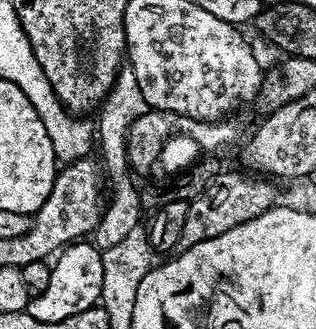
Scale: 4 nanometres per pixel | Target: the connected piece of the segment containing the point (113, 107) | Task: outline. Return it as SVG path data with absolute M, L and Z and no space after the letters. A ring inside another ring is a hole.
M123 66L110 93L101 103L98 109L98 121L96 120L96 135L98 138L98 151L101 151L100 161L105 178L110 181L112 187L112 197L110 203L101 212L100 223L96 226L92 234L94 245L101 252L106 251L119 244L121 240L131 232L134 227L141 225L144 217L144 210L141 205L140 190L138 183L132 179L134 177L131 163L128 157L128 133L129 127L134 120L144 115L150 110L148 102L142 94L142 89L138 86L132 67Z

